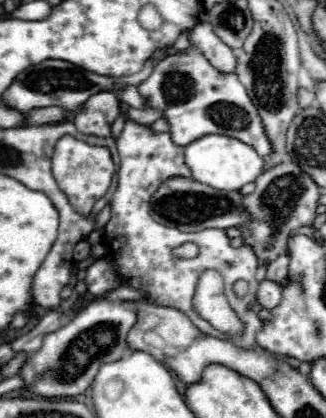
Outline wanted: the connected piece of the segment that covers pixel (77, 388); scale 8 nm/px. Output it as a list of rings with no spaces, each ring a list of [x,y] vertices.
[[[107,298],[89,302],[69,324],[43,338],[43,346],[21,368],[25,388],[45,398],[73,398],[83,394],[91,386],[101,364],[115,362],[131,352],[127,334],[135,322],[137,312],[125,302],[111,302]]]

